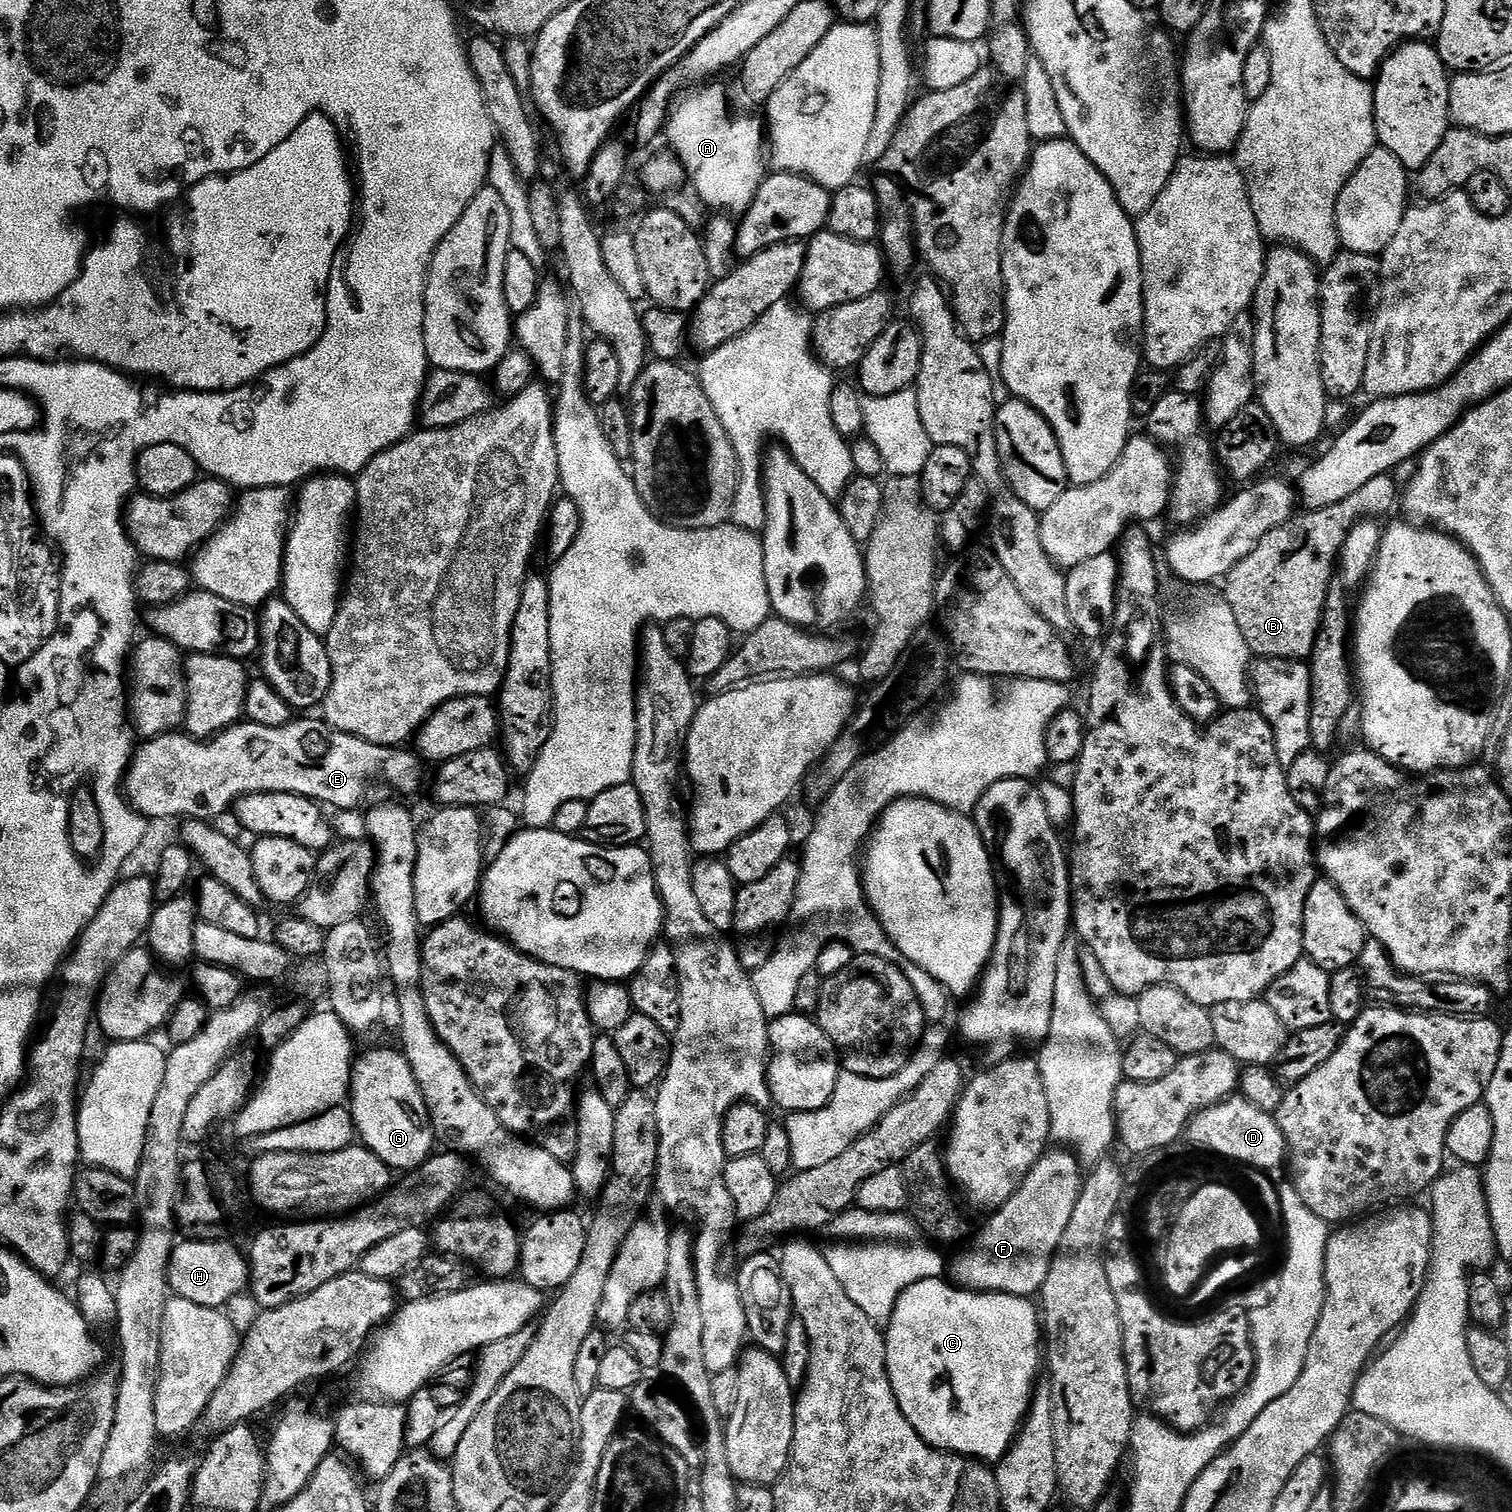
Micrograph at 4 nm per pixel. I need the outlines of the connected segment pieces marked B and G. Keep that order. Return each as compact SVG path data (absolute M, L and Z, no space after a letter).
M1389 474L1370 478L1366 486L1354 490L1350 498L1338 502L1334 506L1314 508L1293 515L1291 520L1282 526L1270 530L1234 570L1230 570L1223 581L1223 599L1227 600L1230 610L1234 610L1234 618L1238 622L1238 630L1242 630L1242 638L1246 638L1246 646L1253 657L1290 658L1307 661L1314 650L1314 638L1320 629L1324 617L1324 607L1328 597L1328 588L1338 568L1340 551L1346 542L1346 534L1360 520L1380 518L1398 504L1398 488L1396 492L1395 475Z
M372 1048L355 1057L350 1068L350 1111L359 1143L382 1158L389 1168L411 1170L433 1155L432 1144L437 1143L437 1138L432 1132L422 1090L418 1090L414 1070L410 1070L403 1052Z

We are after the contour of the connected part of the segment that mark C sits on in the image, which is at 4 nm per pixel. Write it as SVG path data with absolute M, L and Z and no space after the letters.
M947 1279L923 1280L914 1282L898 1298L894 1306L894 1314L888 1320L884 1332L884 1345L886 1346L886 1370L890 1378L890 1386L898 1398L898 1406L902 1414L918 1430L918 1434L931 1448L939 1452L952 1452L956 1456L967 1456L969 1460L981 1462L999 1462L1016 1440L1020 1426L1028 1415L1028 1403L1032 1400L1032 1389L1038 1383L1036 1375L1042 1372L1042 1316L1037 1305L1026 1296L1011 1296L1001 1292L970 1292Z

